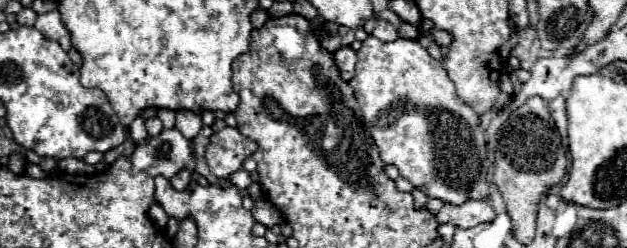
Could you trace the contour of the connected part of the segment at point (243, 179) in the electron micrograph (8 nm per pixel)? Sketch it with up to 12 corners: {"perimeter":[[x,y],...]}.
{"perimeter":[[242,169],[230,177],[230,183],[242,191],[250,187],[250,173]]}

